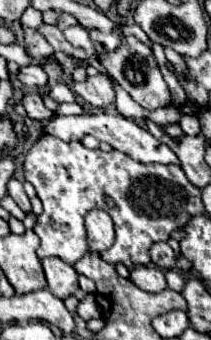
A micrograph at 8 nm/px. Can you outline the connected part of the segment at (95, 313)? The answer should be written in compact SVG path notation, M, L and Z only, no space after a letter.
M87 295L87 299L79 303L77 313L79 313L79 317L85 319L85 321L89 321L89 319L99 319L99 317L101 317L101 311L99 311L93 295Z

